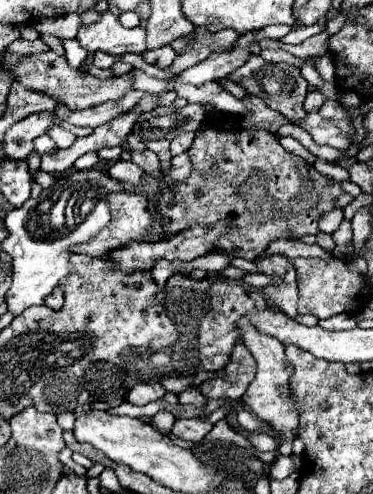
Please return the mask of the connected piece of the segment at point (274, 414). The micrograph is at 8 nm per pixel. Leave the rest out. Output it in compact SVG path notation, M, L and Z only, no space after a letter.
M249 317L241 319L241 337L243 337L243 343L249 347L249 351L253 353L253 357L257 361L257 375L251 381L249 389L245 391L242 401L245 405L251 407L251 411L261 421L269 423L275 429L277 437L281 437L281 443L279 443L277 451L281 455L291 455L291 443L295 439L299 415L297 415L293 399L289 399L289 379L293 375L293 367L285 359L283 343L279 339L269 337L269 335L261 335L257 329L249 327Z

